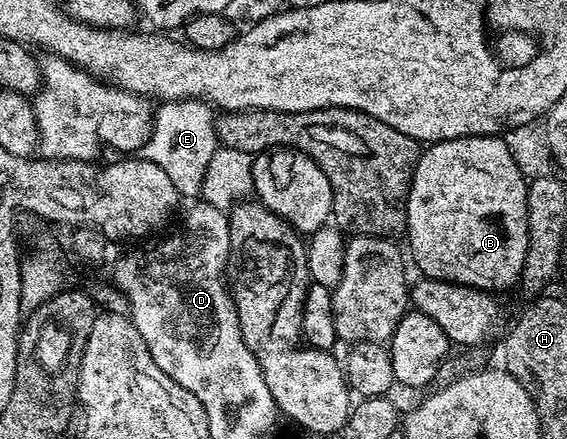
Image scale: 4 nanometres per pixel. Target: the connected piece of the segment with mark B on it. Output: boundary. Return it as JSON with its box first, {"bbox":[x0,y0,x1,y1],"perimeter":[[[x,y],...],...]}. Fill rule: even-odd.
{"bbox":[406,135,528,293],"perimeter":[[[471,135],[461,139],[447,139],[441,143],[425,146],[420,152],[420,160],[412,174],[412,188],[408,194],[408,230],[406,240],[412,250],[412,259],[421,272],[421,276],[429,279],[441,279],[447,283],[461,283],[463,287],[477,287],[480,291],[501,293],[507,287],[520,283],[520,274],[526,261],[526,245],[528,244],[528,185],[524,179],[524,171],[516,164],[510,148],[504,144],[505,140],[499,135]]]}

